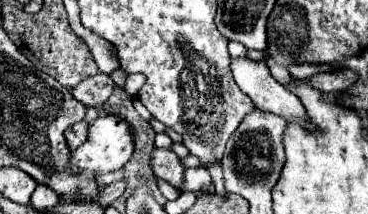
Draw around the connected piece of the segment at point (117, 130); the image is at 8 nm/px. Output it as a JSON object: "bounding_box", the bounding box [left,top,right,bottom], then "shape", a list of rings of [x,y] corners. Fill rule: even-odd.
{"bounding_box":[70,115,134,173],"shape":[[[100,115],[88,129],[86,141],[72,151],[70,167],[72,169],[86,169],[92,173],[112,173],[116,169],[122,169],[126,161],[132,157],[134,141],[128,123],[118,115]]]}

